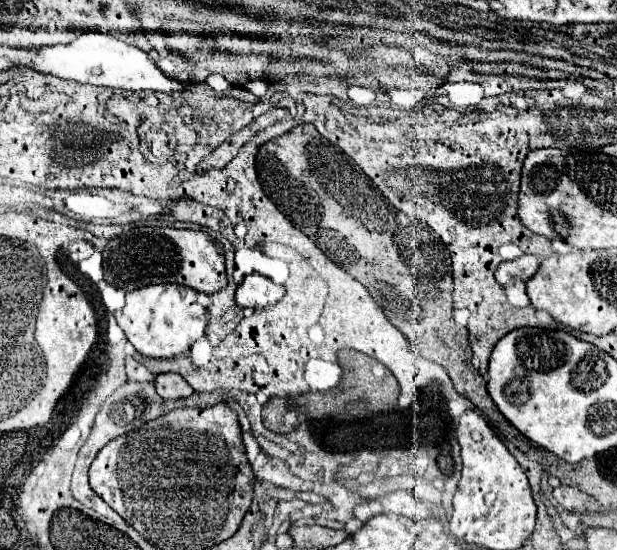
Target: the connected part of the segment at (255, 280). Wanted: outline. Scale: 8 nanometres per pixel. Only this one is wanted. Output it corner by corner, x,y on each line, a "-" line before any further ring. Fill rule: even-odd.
248,274
236,288
240,308
266,308
284,296
284,286
274,284
262,274

